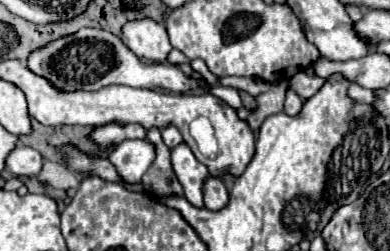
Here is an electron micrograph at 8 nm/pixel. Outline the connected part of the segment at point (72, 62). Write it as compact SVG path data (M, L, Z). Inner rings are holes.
M81 28L77 34L55 40L53 44L47 44L45 48L33 52L27 60L29 68L37 72L39 76L45 76L47 80L53 80L57 88L65 90L99 90L109 84L125 84L135 88L167 88L171 92L193 92L203 88L203 80L195 76L187 76L179 66L173 66L169 62L165 64L145 64L139 62L139 58L111 32L105 30L93 30L93 28Z

